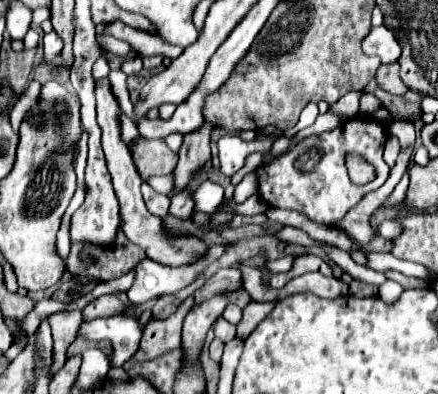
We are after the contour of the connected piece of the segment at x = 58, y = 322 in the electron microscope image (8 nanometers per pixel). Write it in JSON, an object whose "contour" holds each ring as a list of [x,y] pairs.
{"contour":[[[65,310],[65,312],[55,312],[49,316],[51,330],[53,330],[53,342],[55,342],[55,370],[53,374],[65,364],[67,348],[75,340],[75,334],[79,330],[81,320],[81,310]]]}

